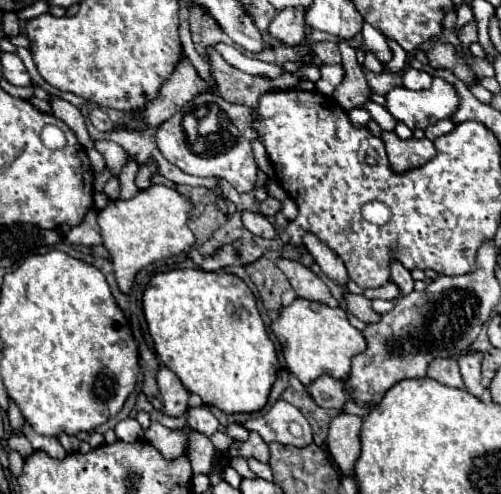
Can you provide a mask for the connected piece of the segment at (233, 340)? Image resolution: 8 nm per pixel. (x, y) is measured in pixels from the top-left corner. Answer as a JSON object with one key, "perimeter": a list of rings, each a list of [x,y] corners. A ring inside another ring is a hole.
{"perimeter":[[[199,268],[155,274],[143,294],[143,312],[159,360],[179,376],[187,392],[197,394],[205,404],[217,406],[227,414],[257,412],[265,406],[277,374],[277,354],[265,332],[255,296],[241,278]]]}

